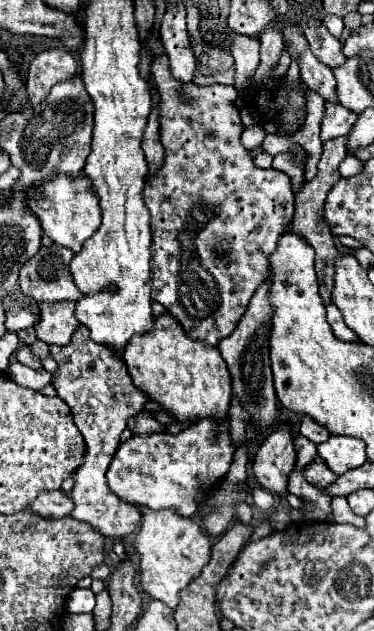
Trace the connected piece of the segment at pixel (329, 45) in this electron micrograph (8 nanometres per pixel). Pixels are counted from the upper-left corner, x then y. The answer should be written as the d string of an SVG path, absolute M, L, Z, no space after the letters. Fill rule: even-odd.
M324 25L322 27L310 27L304 31L304 37L308 39L308 45L312 49L312 53L330 69L336 69L340 65L346 63L346 57L342 53L342 43L332 37Z

